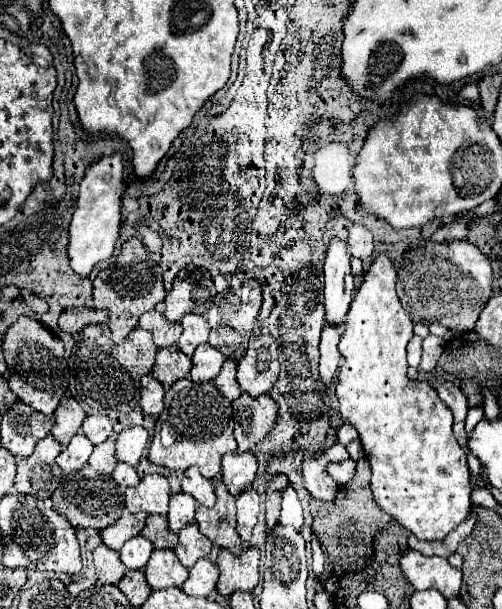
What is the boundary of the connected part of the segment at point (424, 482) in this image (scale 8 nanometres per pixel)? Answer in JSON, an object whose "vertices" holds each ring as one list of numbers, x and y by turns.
{"vertices":[[375,256,345,316,345,334,339,342,339,352,343,360,337,372,337,398,343,422,359,430,365,456,373,470,371,490,375,502,381,506,381,510,397,518,397,522,413,532,417,538,441,540,465,520,471,506,467,454,457,444,451,432,451,410,441,402,437,392,427,382,407,378,405,348,407,342,413,338,413,322,405,314,395,294,395,280,397,270,389,256]]}

